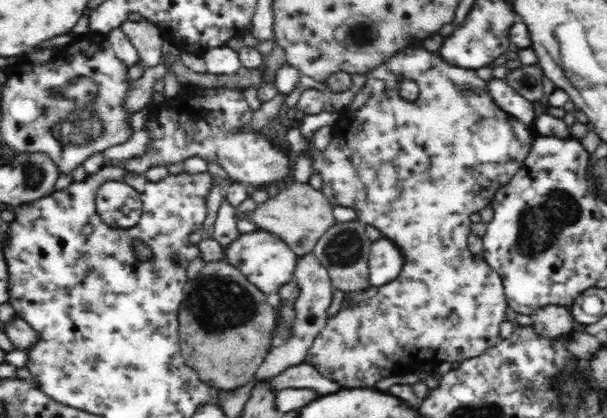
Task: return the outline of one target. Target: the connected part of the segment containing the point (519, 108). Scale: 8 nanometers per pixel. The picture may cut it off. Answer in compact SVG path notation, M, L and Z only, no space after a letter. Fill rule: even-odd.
M493 78L487 83L490 96L504 112L515 116L524 125L532 127L535 121L532 101L518 94L505 79Z

